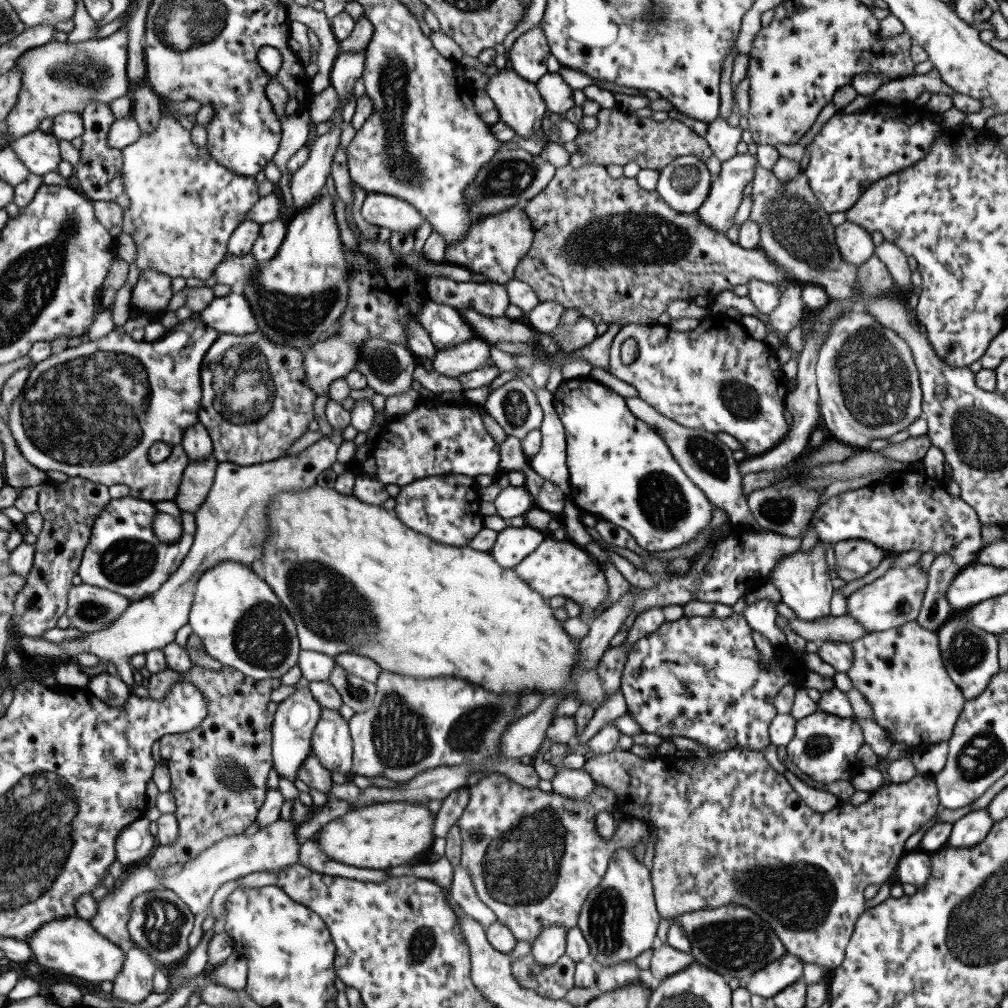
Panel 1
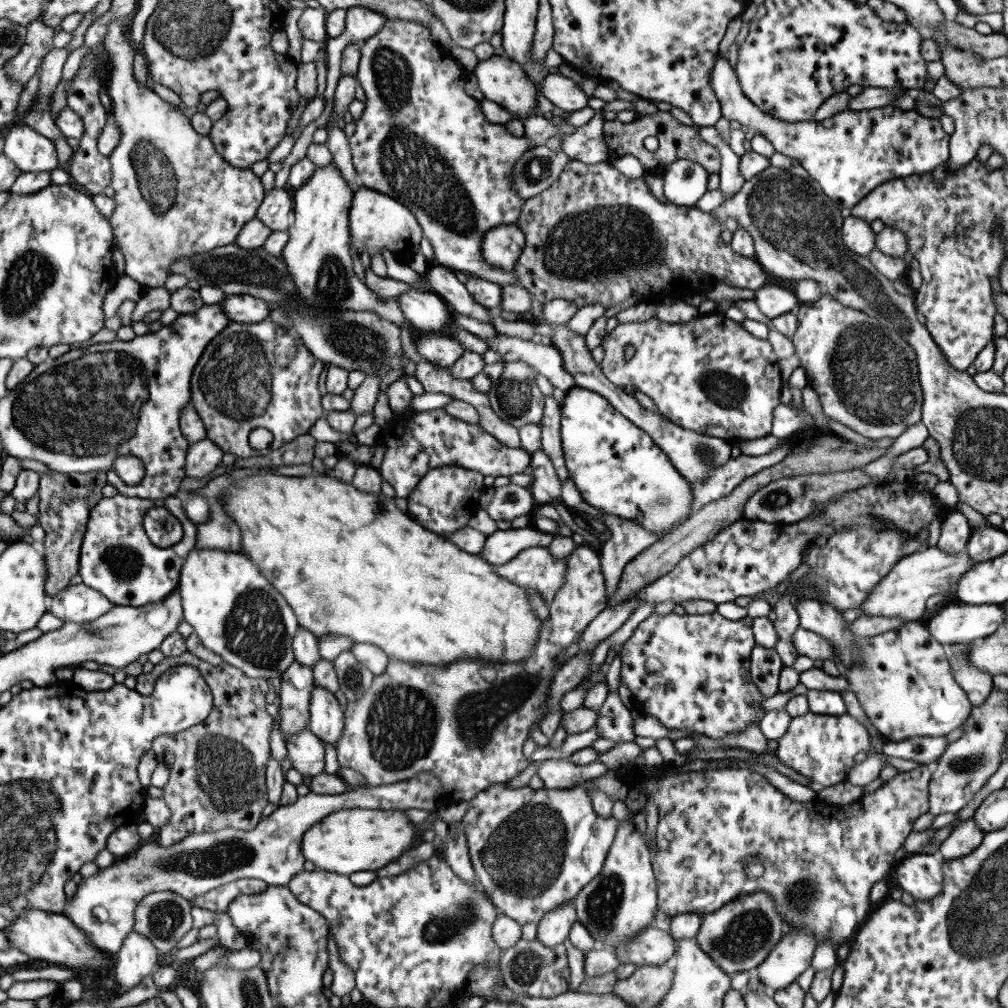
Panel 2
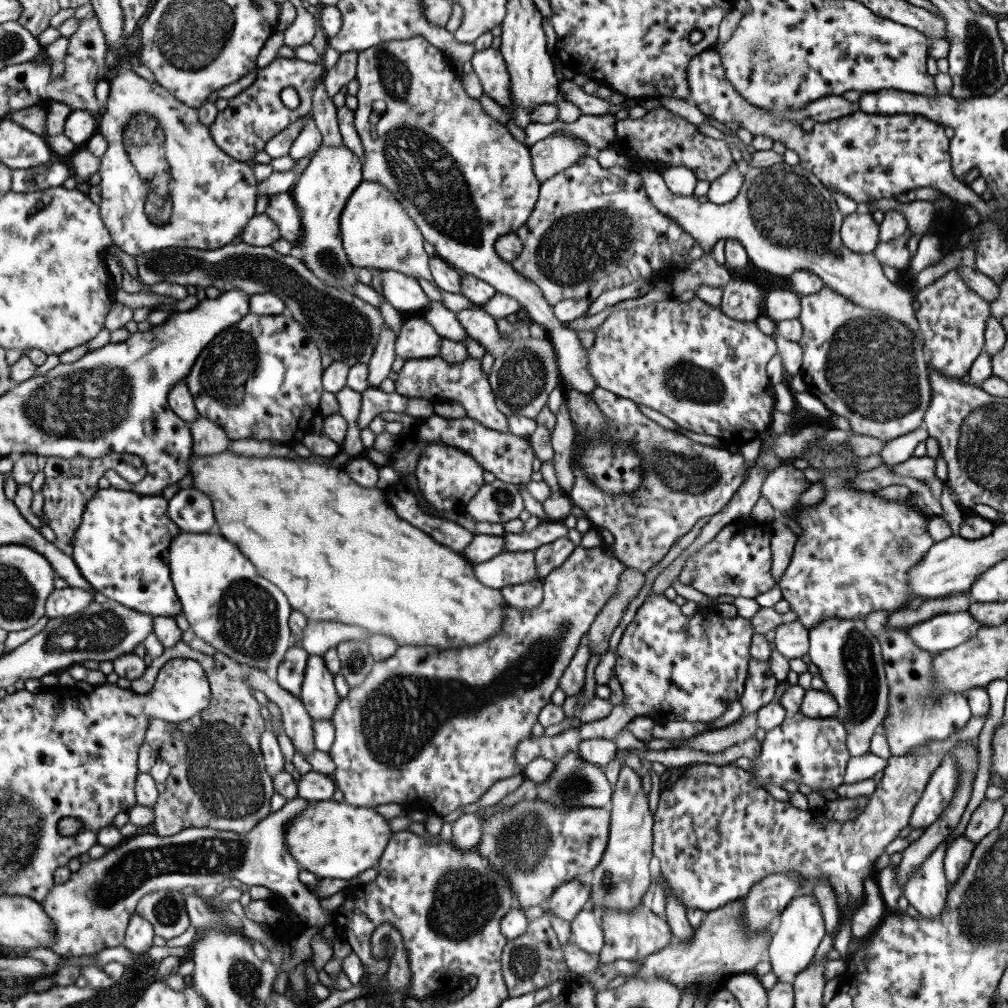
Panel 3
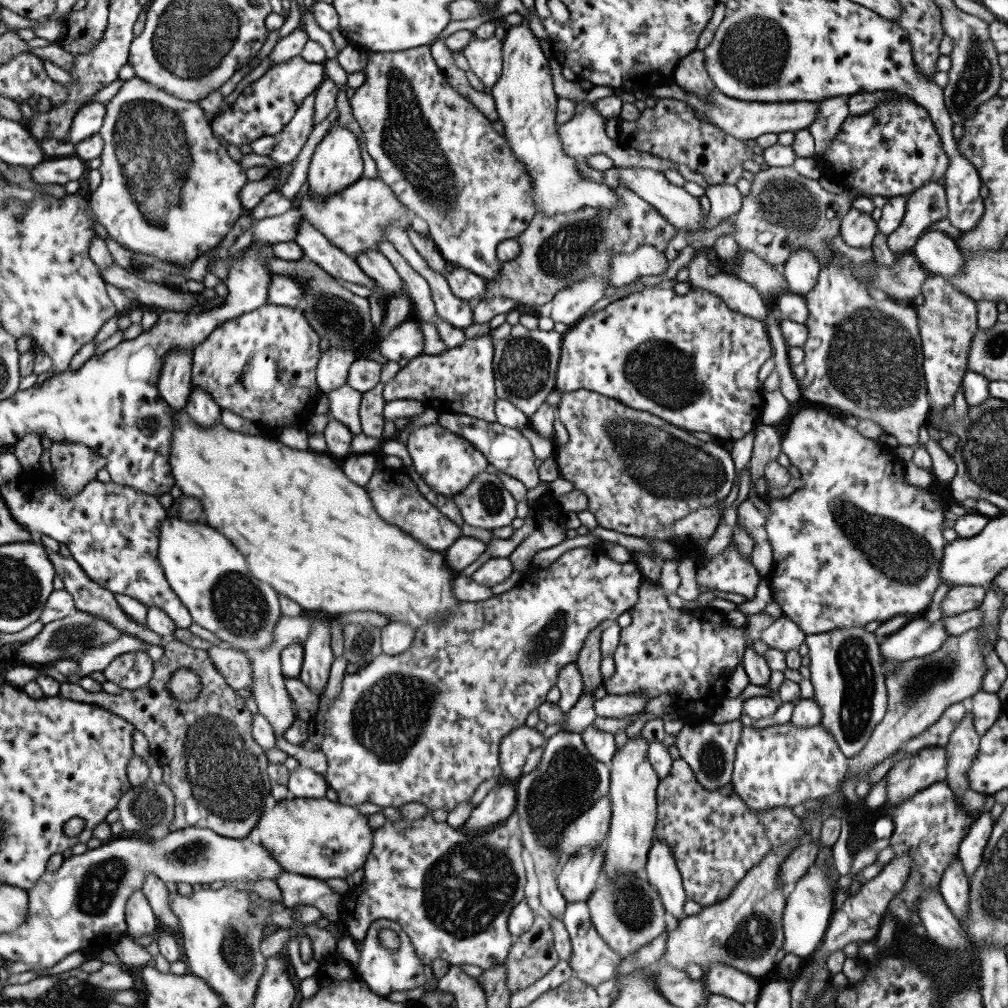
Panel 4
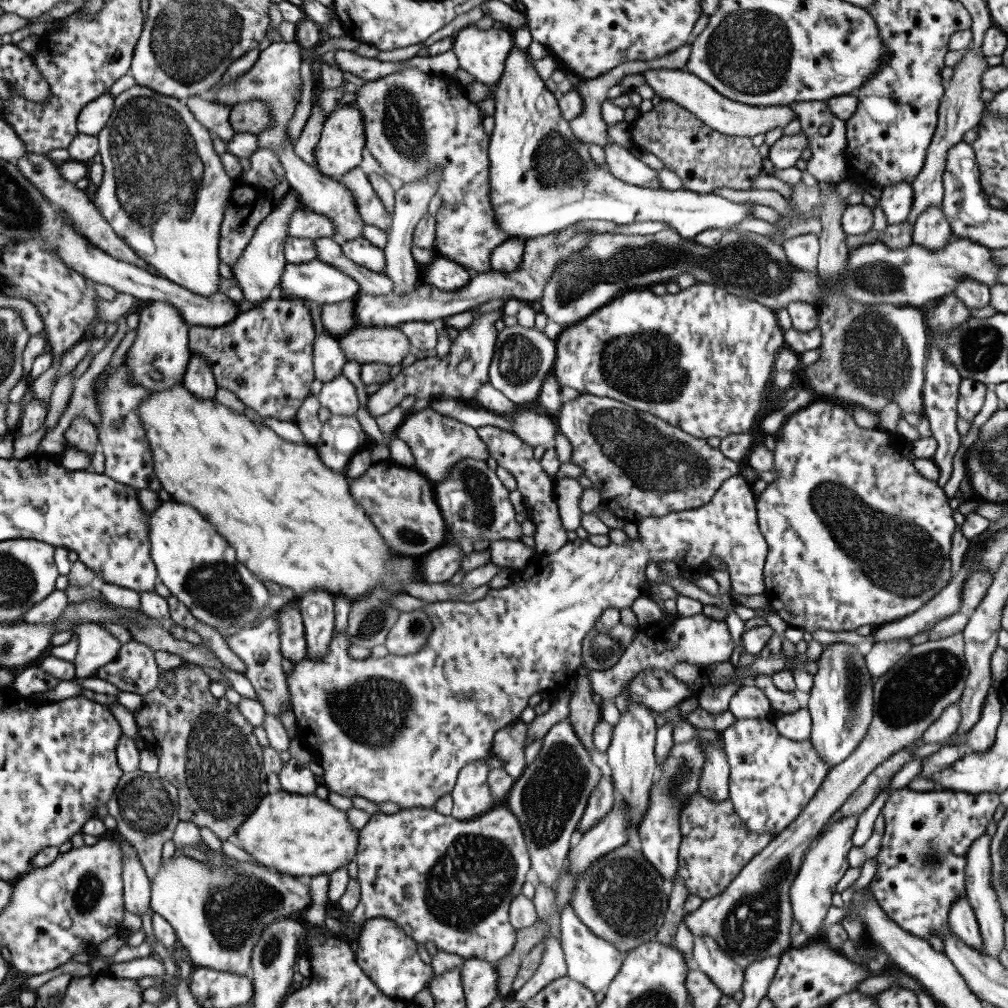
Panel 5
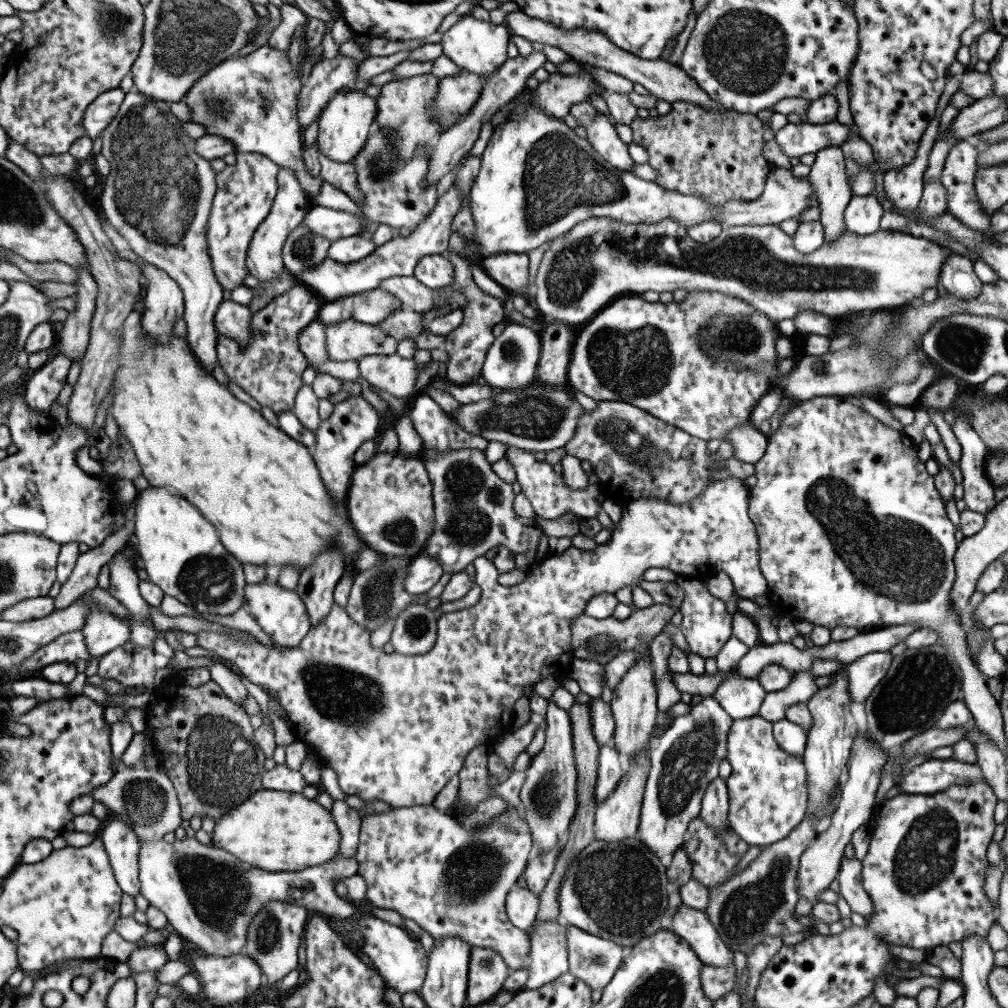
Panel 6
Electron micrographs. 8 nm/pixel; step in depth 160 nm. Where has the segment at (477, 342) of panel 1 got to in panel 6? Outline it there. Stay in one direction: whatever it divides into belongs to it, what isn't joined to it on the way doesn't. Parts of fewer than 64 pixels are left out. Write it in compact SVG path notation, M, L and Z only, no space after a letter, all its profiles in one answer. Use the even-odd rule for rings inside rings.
M353 319L325 325L325 352L329 361L359 361L359 359L370 355L388 356L396 352L397 340L385 334L383 329L377 328L377 325L362 324Z

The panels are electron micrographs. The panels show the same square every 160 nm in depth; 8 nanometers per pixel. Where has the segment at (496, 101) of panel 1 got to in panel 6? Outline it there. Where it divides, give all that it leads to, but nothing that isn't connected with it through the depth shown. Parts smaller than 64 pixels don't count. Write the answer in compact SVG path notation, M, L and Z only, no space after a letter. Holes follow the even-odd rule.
M464 14L447 31L441 33L439 44L442 46L442 55L449 58L453 64L480 77L487 77L505 62L505 47L509 36L510 31L505 24L494 25Z

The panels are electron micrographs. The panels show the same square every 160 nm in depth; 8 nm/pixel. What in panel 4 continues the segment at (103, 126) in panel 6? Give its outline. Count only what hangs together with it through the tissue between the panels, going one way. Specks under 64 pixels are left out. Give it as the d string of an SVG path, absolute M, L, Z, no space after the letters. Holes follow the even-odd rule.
M88 103L78 110L69 141L73 145L101 132L107 114L106 103Z

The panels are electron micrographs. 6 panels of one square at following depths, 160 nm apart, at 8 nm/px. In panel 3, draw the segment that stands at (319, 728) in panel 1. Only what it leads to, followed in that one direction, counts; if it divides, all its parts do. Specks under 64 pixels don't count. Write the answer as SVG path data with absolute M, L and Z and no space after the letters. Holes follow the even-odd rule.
M308 655L298 697L312 721L332 718L339 697L322 656Z

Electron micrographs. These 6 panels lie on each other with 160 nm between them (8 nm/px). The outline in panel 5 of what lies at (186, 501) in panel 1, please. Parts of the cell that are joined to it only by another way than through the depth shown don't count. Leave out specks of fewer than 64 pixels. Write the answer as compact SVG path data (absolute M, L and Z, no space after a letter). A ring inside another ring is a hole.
M190 354L182 384L193 397L199 399L214 398L216 384L214 383L213 372L203 357Z

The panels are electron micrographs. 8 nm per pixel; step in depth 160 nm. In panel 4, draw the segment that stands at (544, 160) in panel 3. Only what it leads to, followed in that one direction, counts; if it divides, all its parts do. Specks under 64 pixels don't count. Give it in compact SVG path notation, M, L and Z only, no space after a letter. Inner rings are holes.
M588 102L587 105L585 105L585 109L583 109L579 115L573 115L567 122L558 126L558 139L561 143L562 153L576 160L586 159L592 154L604 154L612 160L613 167L632 168L632 166L636 166L636 168L650 168L651 170L659 172L672 168L679 172L685 181L694 182L702 188L707 187L702 176L689 170L685 165L672 163L671 161L660 159L659 157L643 151L635 151L634 149L620 146L616 140L610 139L606 135L604 132L604 122L604 118L599 116L599 114L592 109L592 103Z

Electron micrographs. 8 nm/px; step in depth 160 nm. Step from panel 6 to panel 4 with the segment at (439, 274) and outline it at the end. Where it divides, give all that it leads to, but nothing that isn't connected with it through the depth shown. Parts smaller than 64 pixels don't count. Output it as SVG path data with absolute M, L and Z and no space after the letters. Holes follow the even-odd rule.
M454 267L451 272L446 273L444 278L453 296L462 301L469 300L470 303L476 303L486 291L486 280L484 278L461 267Z

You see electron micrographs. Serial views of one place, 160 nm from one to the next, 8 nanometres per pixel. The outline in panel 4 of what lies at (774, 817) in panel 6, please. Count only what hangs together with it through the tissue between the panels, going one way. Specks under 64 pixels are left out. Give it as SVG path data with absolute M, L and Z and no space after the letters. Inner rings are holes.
M789 721L759 729L749 725L742 725L742 731L734 750L730 783L733 790L743 800L749 812L771 810L771 808L789 808L799 810L803 801L809 798L824 798L840 788L840 782L848 767L848 758L843 756L837 743L827 729L817 723L812 727L796 727Z

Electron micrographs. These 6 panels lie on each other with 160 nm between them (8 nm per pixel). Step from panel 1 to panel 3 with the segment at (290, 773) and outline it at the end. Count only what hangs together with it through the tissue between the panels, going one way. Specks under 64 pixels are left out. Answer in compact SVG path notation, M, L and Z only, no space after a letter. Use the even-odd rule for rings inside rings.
M290 646L276 670L277 684L291 696L298 696L308 654L301 647Z

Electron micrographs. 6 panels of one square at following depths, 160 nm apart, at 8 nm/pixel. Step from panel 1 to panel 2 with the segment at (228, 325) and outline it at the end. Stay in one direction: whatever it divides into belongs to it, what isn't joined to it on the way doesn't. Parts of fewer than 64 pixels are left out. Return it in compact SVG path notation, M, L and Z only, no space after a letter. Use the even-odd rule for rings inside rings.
M246 294L226 295L219 303L227 318L233 322L254 324L268 318L269 304Z

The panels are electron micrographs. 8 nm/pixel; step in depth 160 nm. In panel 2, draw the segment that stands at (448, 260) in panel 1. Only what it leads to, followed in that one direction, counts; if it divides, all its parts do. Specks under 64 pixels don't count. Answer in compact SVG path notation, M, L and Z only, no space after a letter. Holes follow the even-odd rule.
M500 224L482 236L482 259L492 268L511 270L524 247L524 234L515 224Z

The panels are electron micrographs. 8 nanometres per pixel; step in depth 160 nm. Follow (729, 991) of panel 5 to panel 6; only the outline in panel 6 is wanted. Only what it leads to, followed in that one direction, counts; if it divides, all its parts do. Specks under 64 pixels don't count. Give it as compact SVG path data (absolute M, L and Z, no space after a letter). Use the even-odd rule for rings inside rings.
M681 903L672 922L674 933L691 946L691 951L703 965L721 967L733 963L733 954L723 944L704 911Z

